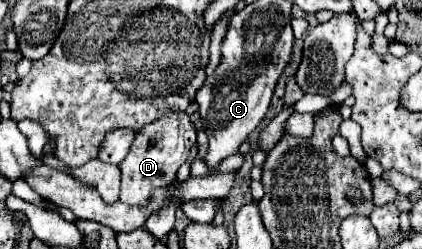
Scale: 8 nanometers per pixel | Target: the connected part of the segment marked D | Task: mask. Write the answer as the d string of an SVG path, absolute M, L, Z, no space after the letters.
M171 111L171 115L163 115L163 119L155 119L155 123L147 123L135 133L135 141L119 165L121 169L121 203L127 205L143 205L147 203L149 195L175 181L177 169L189 159L191 149L195 147L197 133L191 117L185 111Z

